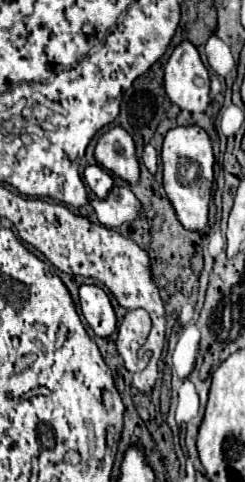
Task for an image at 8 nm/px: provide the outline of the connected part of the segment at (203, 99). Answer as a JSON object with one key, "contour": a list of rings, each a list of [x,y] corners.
{"contour":[[[189,40],[181,42],[165,64],[165,92],[173,104],[189,112],[203,112],[211,102],[209,72]]]}

